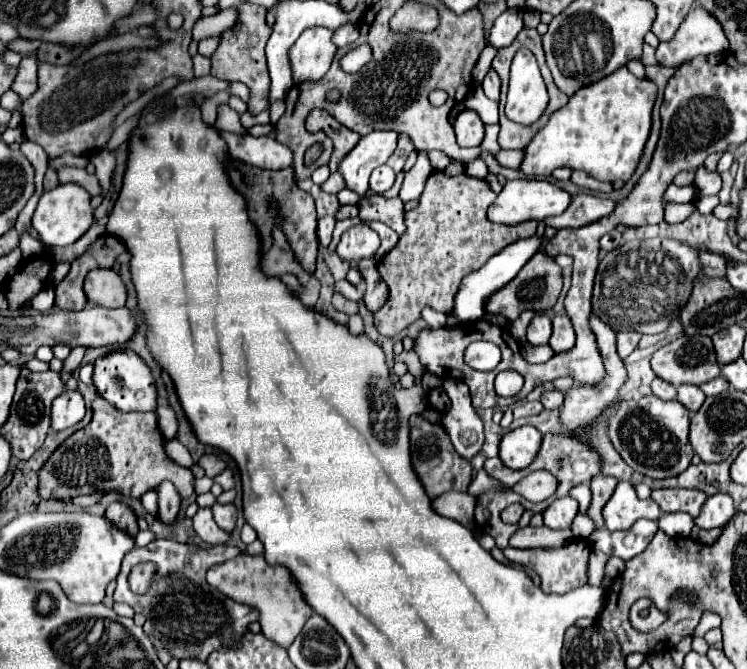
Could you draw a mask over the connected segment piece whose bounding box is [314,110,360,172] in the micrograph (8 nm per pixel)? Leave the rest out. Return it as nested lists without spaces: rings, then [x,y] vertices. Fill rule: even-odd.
[[[316,110],[316,120],[314,122],[316,122],[314,132],[324,130],[334,142],[334,152],[332,152],[332,158],[330,158],[328,166],[330,166],[330,172],[336,172],[340,162],[344,160],[344,156],[358,144],[360,134],[348,130],[346,126],[342,126],[338,120],[334,120],[334,116],[330,116],[324,110]]]

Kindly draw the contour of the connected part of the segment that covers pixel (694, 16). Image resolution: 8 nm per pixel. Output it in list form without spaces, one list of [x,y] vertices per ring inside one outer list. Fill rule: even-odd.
[[[696,6],[680,24],[680,30],[672,40],[660,42],[656,48],[656,60],[660,66],[678,68],[680,64],[692,60],[700,54],[724,52],[728,50],[728,40],[724,38],[724,30],[712,14],[704,12],[704,8]]]

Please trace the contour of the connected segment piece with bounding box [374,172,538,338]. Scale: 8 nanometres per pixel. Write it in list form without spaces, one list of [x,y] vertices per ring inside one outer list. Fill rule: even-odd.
[[[432,172],[420,196],[418,208],[404,214],[406,232],[400,236],[396,248],[390,250],[378,264],[378,272],[390,288],[386,304],[374,314],[380,334],[392,338],[410,322],[420,318],[424,306],[432,306],[444,314],[452,310],[452,298],[460,280],[486,264],[488,258],[504,250],[508,244],[532,238],[537,221],[517,225],[494,224],[486,218],[486,208],[496,200],[496,194],[484,180],[460,176],[444,176]]]

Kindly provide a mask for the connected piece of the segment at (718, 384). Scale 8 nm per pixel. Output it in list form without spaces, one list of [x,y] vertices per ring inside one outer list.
[[[718,376],[718,378],[710,380],[710,382],[704,382],[700,388],[702,388],[702,392],[704,392],[706,396],[716,396],[716,394],[728,390],[728,380],[726,380],[724,376]]]

